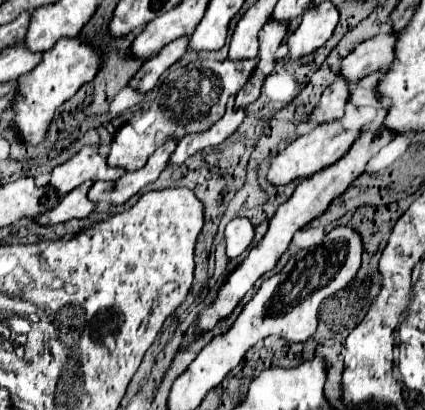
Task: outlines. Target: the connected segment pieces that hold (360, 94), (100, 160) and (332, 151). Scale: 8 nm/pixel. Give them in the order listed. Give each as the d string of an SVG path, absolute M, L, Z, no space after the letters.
M381 71L377 73L371 73L367 77L363 77L361 81L357 81L355 89L351 87L351 93L349 93L349 103L355 105L355 107L361 107L361 105L369 105L369 107L381 107L379 103L379 97L375 93L375 85L381 77Z
M89 145L83 147L69 161L53 169L51 185L57 189L57 193L65 195L85 181L113 181L119 179L123 173L125 169L109 167L107 157L99 153L99 147Z
M339 121L325 123L325 125L319 125L319 127L311 129L307 135L295 139L285 151L277 153L271 159L267 181L271 185L279 187L279 185L287 185L287 183L295 181L295 179L313 177L317 171L321 171L321 169L333 165L335 161L339 161L339 157L343 157L347 153L347 149L353 145L353 141L357 139L357 135L359 135L359 131L345 131Z

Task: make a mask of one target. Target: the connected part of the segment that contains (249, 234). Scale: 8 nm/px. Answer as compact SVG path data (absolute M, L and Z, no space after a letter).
M237 217L225 227L225 245L227 245L227 257L235 259L241 255L253 239L253 225L247 217Z

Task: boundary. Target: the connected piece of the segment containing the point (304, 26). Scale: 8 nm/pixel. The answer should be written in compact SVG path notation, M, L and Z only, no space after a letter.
M323 1L305 11L301 25L293 35L289 35L287 57L299 59L323 47L325 41L333 35L337 21L339 21L339 11L331 1Z

